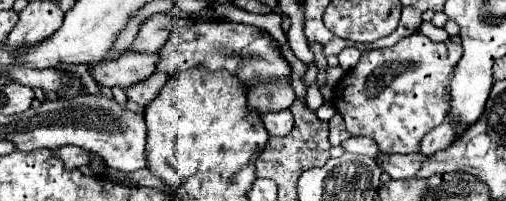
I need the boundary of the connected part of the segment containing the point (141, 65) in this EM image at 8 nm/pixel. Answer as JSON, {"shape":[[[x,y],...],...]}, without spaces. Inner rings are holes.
{"shape":[[[127,52],[123,54],[119,60],[115,60],[115,64],[97,64],[93,68],[93,78],[97,84],[101,86],[109,86],[109,88],[131,88],[143,80],[147,80],[153,72],[155,72],[155,60],[159,56],[157,54],[137,54],[137,52]]]}

